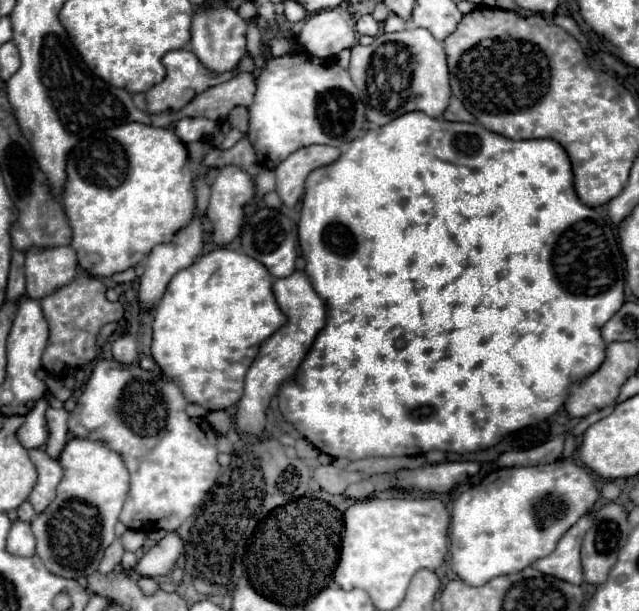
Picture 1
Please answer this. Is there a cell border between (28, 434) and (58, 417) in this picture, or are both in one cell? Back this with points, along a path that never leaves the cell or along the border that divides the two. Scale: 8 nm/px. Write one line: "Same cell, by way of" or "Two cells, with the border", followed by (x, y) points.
Two cells, with the border (44, 448), (44, 446), (46, 446), (46, 442), (48, 441), (48, 430), (46, 428), (45, 411), (48, 408), (50, 408)

